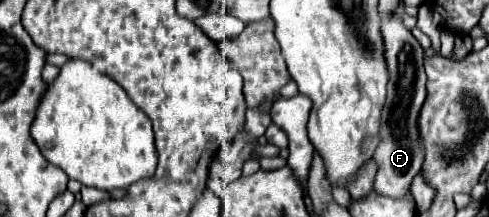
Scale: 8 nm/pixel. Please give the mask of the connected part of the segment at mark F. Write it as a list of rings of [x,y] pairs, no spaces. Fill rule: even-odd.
[[[387,17],[381,21],[381,33],[385,39],[385,59],[389,65],[389,93],[383,107],[381,119],[381,143],[373,155],[379,165],[375,177],[375,193],[403,199],[409,195],[409,187],[413,177],[419,173],[423,163],[423,151],[419,141],[417,119],[421,111],[421,103],[425,101],[425,71],[423,71],[423,49],[417,39],[405,29],[399,17]]]

